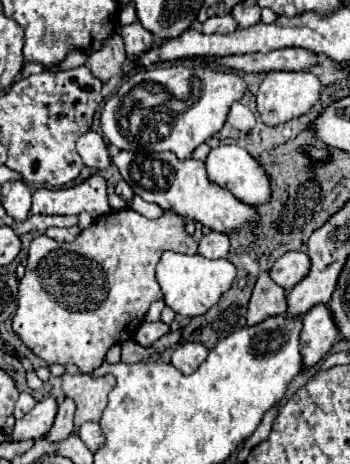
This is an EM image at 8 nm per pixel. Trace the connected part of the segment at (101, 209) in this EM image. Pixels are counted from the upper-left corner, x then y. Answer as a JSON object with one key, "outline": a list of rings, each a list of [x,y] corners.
{"outline":[[[92,174],[82,184],[62,190],[38,188],[32,198],[32,214],[80,214],[88,212],[92,218],[100,218],[110,212],[106,180],[100,174]]]}

